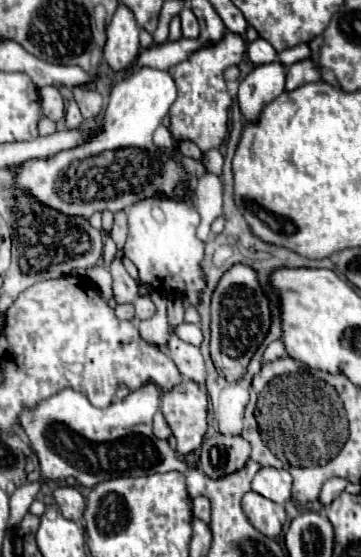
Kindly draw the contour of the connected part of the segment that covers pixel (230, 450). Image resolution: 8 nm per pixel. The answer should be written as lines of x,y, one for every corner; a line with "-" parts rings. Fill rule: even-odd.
216,434
202,442
200,468
206,476
226,476
244,468
250,458
250,444
242,436

